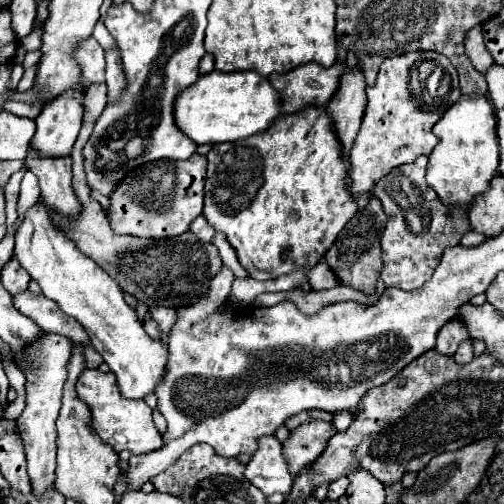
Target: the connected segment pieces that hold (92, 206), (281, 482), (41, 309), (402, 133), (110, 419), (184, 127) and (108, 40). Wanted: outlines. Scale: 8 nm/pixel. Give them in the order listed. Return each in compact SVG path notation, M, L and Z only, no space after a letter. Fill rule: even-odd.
M106 83L91 84L84 96L84 115L82 128L73 145L71 151L71 161L73 161L73 189L83 203L83 211L75 221L67 221L59 217L57 213L49 211L51 219L55 225L65 229L65 233L77 243L81 253L97 261L97 265L107 271L119 287L133 295L135 299L143 301L149 307L163 305L163 307L185 307L189 303L197 303L197 299L207 297L211 279L219 273L223 267L219 251L213 243L203 243L199 241L191 231L171 237L171 239L139 239L131 235L115 235L109 227L109 221L103 213L103 207L89 197L89 187L87 187L87 177L83 171L83 145L87 143L93 132L95 123L103 112L107 102Z
M263 437L263 441L259 441L257 453L253 453L245 467L245 477L261 489L265 497L273 493L289 495L293 477L289 473L289 463L283 457L283 445L277 437Z
M31 291L21 293L19 297L13 297L15 307L31 317L43 331L51 331L51 333L61 333L71 337L71 341L77 345L89 345L89 335L83 329L83 325L79 325L79 321L67 317L57 305L55 301L43 297L43 295L35 295Z
M405 53L399 57L391 57L383 61L377 83L373 87L365 89L367 93L367 107L363 115L361 129L357 133L357 139L349 151L349 163L351 163L351 193L353 197L359 197L361 193L369 193L375 185L375 181L383 179L391 169L413 163L419 155L429 155L433 147L437 145L437 137L433 137L433 125L445 115L445 111L455 105L457 99L461 99L459 91L459 79L455 67L447 61L447 57L439 53ZM423 61L431 61L431 73L427 77L421 75Z
M85 369L81 377L77 379L77 397L87 405L91 413L91 427L95 433L101 437L103 443L111 445L117 453L123 449L129 449L131 453L149 453L161 447L161 433L155 429L153 419L151 419L151 407L145 405L141 399L125 399L117 385L115 385L115 375L101 373L99 369Z
M211 71L207 75L199 75L199 79L181 91L173 101L175 125L197 145L251 137L267 129L267 125L271 125L271 121L275 121L279 115L279 95L275 95L275 89L271 89L269 81L259 77L255 71Z
M99 21L99 25L95 25L93 37L99 41L99 45L101 45L105 51L109 51L109 49L117 49L117 41L111 37L111 33L109 33L107 27L103 25L103 21Z

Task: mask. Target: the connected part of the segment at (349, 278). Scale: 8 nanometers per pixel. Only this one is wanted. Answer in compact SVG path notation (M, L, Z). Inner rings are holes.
M371 195L369 203L351 217L351 221L343 227L339 233L335 245L325 253L325 261L333 269L333 273L341 279L341 283L351 285L353 289L359 289L363 293L375 293L375 285L379 279L379 273L383 269L383 259L381 259L381 237L387 225L387 215L381 207L381 201Z

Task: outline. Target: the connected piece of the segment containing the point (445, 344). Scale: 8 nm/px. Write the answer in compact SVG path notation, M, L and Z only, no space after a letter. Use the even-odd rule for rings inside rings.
M461 321L461 325L443 325L439 335L437 335L437 351L443 355L455 355L457 347L469 341L469 331L467 325Z

